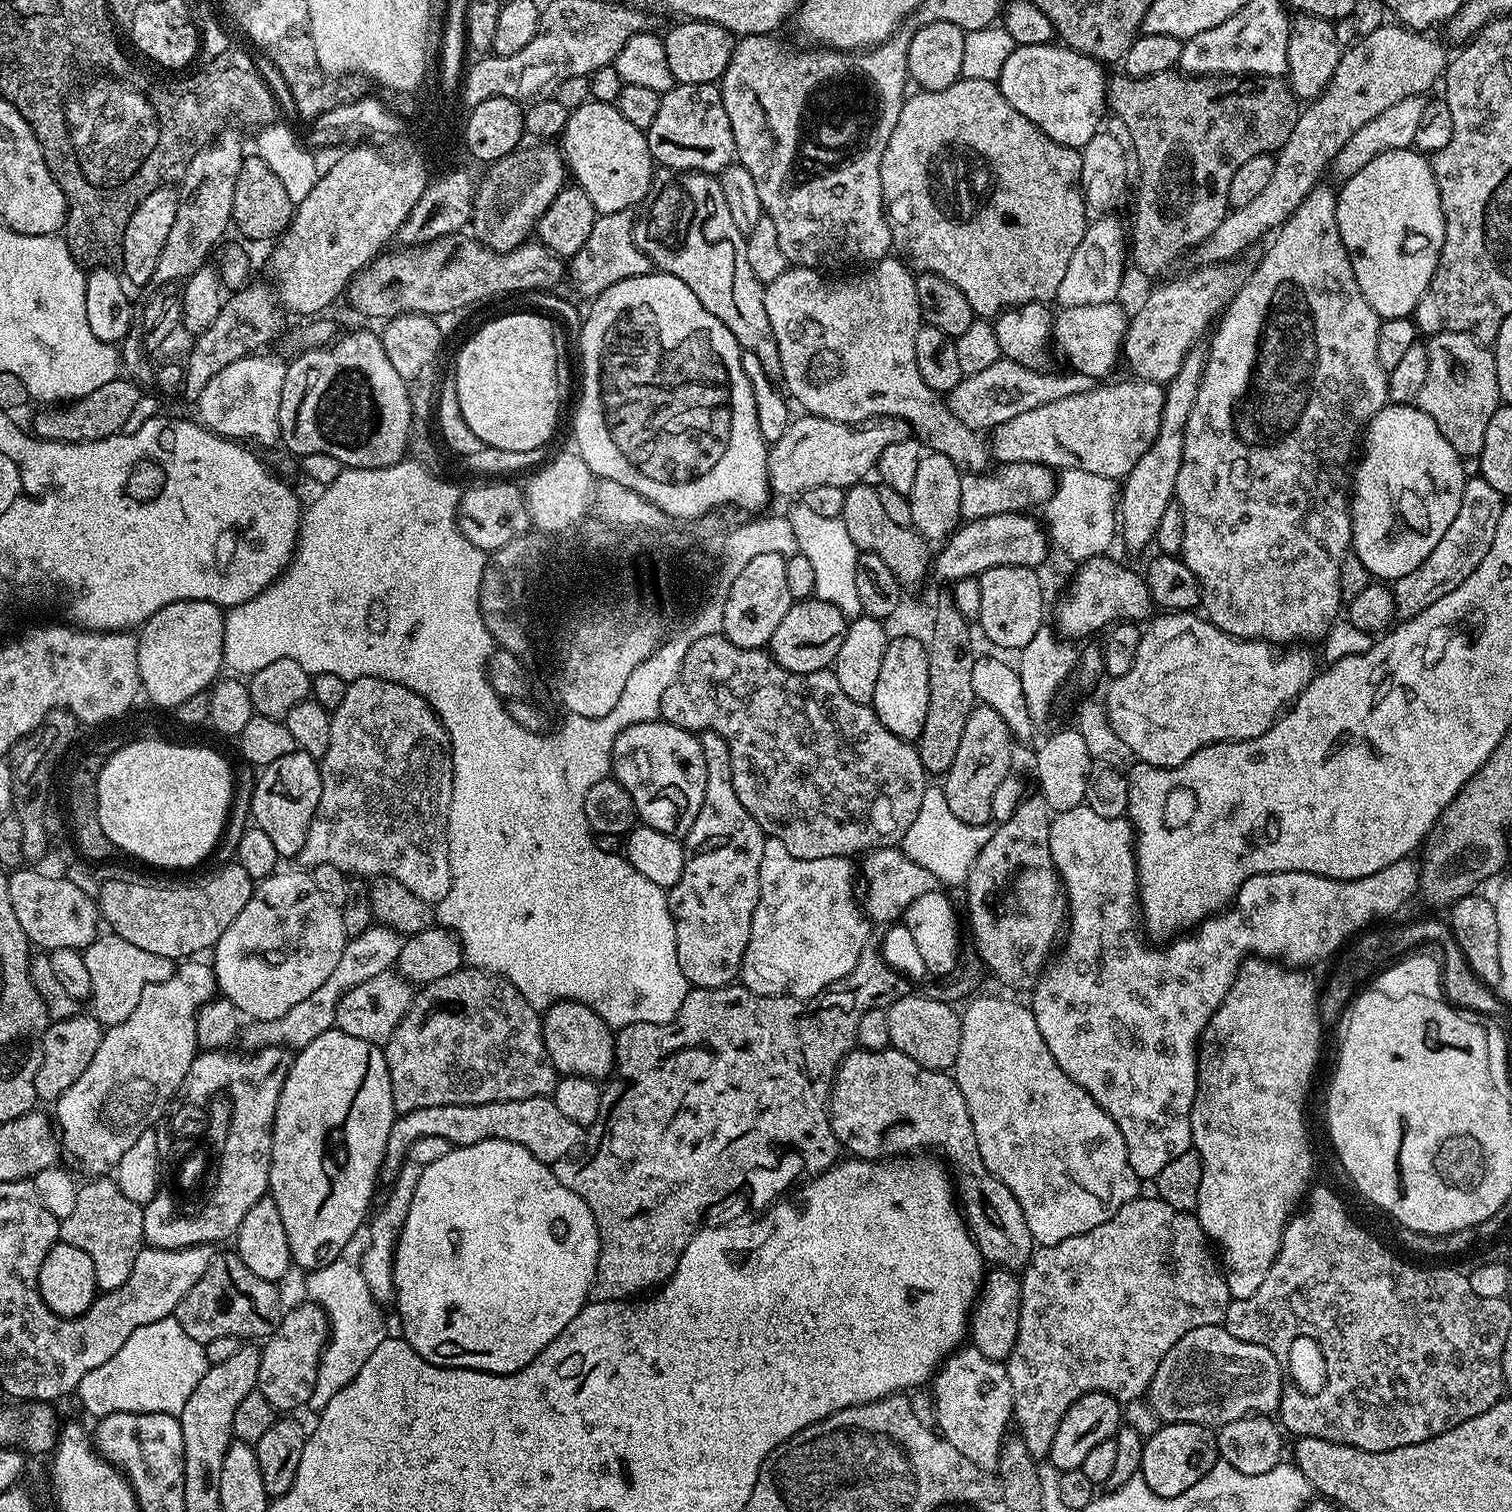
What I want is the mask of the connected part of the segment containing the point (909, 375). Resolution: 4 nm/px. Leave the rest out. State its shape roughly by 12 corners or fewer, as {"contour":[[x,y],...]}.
{"contour":[[913,269],[766,285],[807,415],[907,420],[961,473],[990,448],[918,374]]}

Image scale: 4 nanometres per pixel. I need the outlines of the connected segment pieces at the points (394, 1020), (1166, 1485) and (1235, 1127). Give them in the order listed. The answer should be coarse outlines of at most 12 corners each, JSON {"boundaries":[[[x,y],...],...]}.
{"boundaries":[[[395,971],[349,988],[335,1027],[383,1045],[408,1015],[413,985]],[[1164,1424],[1144,1442],[1139,1475],[1174,1498],[1212,1469],[1216,1432]],[[1240,965],[1198,1041],[1194,1213],[1251,1298],[1312,1180],[1318,988]]]}

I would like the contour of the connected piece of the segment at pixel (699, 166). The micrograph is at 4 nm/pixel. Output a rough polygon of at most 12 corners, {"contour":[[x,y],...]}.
{"contour":[[716,84],[663,93],[653,161],[719,174],[736,160]]}

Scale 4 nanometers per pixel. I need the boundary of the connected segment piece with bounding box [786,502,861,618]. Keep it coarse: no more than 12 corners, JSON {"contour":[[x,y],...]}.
{"contour":[[786,512],[814,566],[814,596],[861,615],[858,550],[839,516]]}

